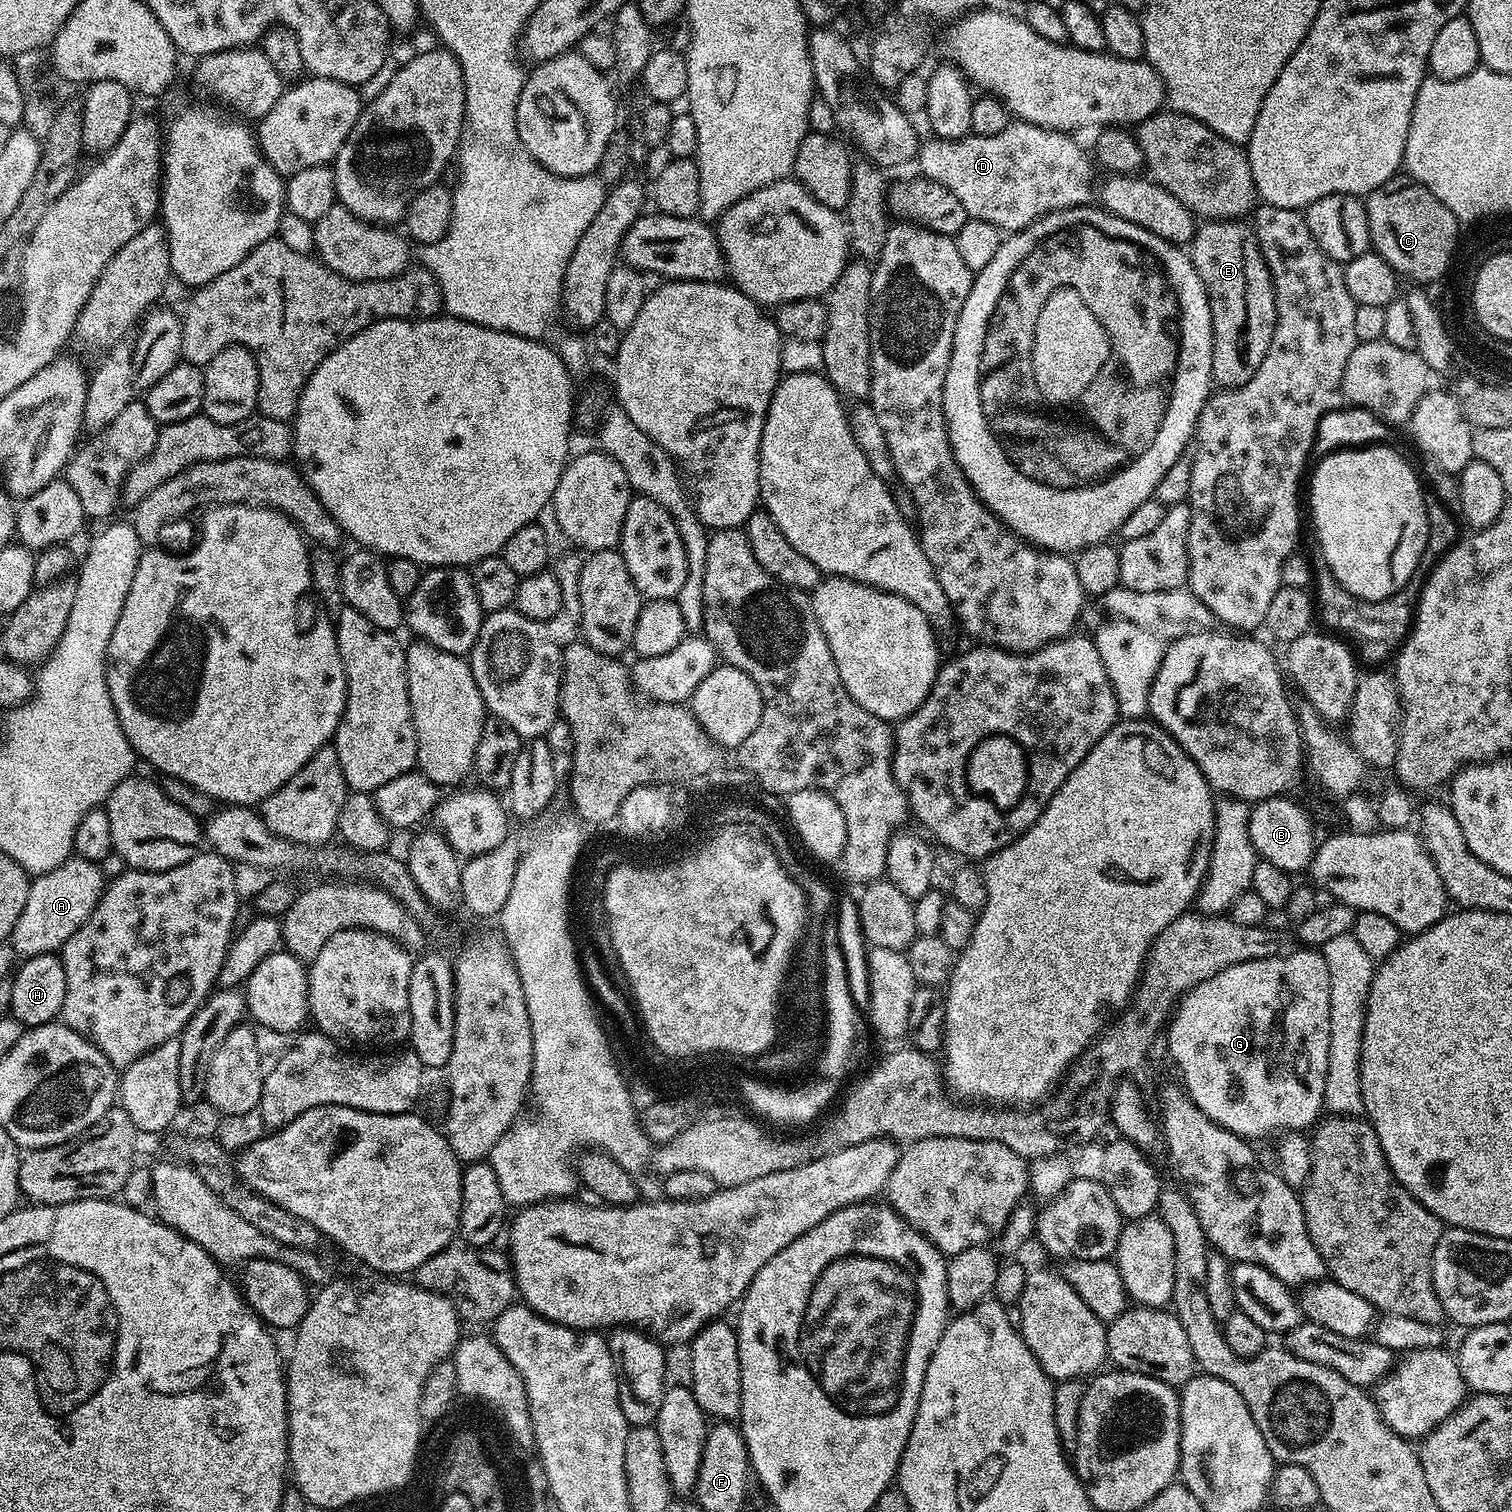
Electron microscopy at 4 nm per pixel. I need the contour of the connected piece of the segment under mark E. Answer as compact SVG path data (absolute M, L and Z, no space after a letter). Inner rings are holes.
M1243 219L1209 220L1201 223L1197 227L1190 245L1192 265L1194 266L1194 270L1198 270L1198 278L1202 278L1202 286L1208 295L1210 318L1212 319L1212 383L1220 390L1240 388L1246 382L1250 382L1250 378L1254 378L1255 372L1258 371L1258 366L1262 366L1262 358L1266 358L1266 350L1270 350L1270 338L1274 338L1274 326L1276 325L1276 299L1274 298L1274 290L1272 289L1270 270L1260 253L1255 231L1249 225L1247 228L1244 223L1245 221Z

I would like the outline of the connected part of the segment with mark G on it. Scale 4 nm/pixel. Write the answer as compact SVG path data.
M1320 950L1300 951L1302 952L1292 952L1289 956L1277 954L1267 956L1265 960L1242 962L1238 966L1230 966L1226 970L1214 974L1214 978L1206 978L1206 982L1202 982L1184 993L1166 1028L1168 1052L1172 1055L1177 1070L1180 1071L1181 1078L1179 1077L1179 1079L1182 1081L1182 1087L1194 1102L1194 1106L1198 1106L1198 1110L1202 1110L1202 1114L1206 1114L1206 1118L1218 1122L1226 1130L1245 1138L1264 1136L1267 1132L1287 1134L1308 1130L1322 1116L1324 1091L1326 1090L1326 1066L1330 1058L1330 977Z

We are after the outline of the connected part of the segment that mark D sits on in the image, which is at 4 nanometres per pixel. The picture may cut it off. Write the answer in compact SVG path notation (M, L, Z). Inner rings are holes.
M1010 122L1002 134L971 135L961 140L925 139L919 145L918 163L924 171L923 179L946 186L966 206L971 219L990 222L1011 234L1029 228L1041 216L1093 203L1094 164L1089 153L1072 139L1066 132Z

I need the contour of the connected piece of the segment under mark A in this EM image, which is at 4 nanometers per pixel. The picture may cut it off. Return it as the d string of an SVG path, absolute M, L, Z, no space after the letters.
M73 855L62 862L62 866L35 877L28 885L26 906L22 906L22 914L18 914L18 922L10 937L13 953L20 958L59 953L86 918L90 918L94 906L100 901L106 887L106 875L102 869L100 864Z

